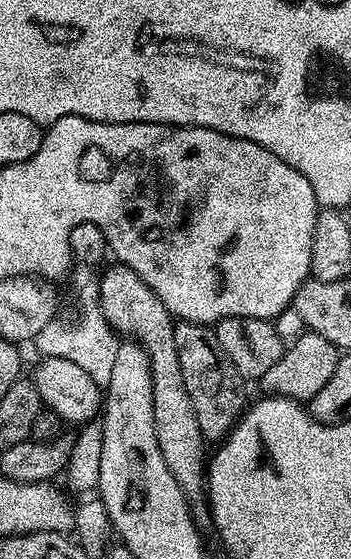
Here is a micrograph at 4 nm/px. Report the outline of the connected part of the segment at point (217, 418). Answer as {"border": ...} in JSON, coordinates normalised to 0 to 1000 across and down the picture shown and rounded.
{"border":[[[521,574],[496,580],[493,590],[510,628],[510,658],[521,662],[527,698],[544,714],[544,728],[556,728],[556,750],[567,750],[573,780],[587,791],[627,792],[672,764],[704,730],[701,676],[670,664],[670,649],[658,649],[635,621],[624,621],[615,587]]]}

